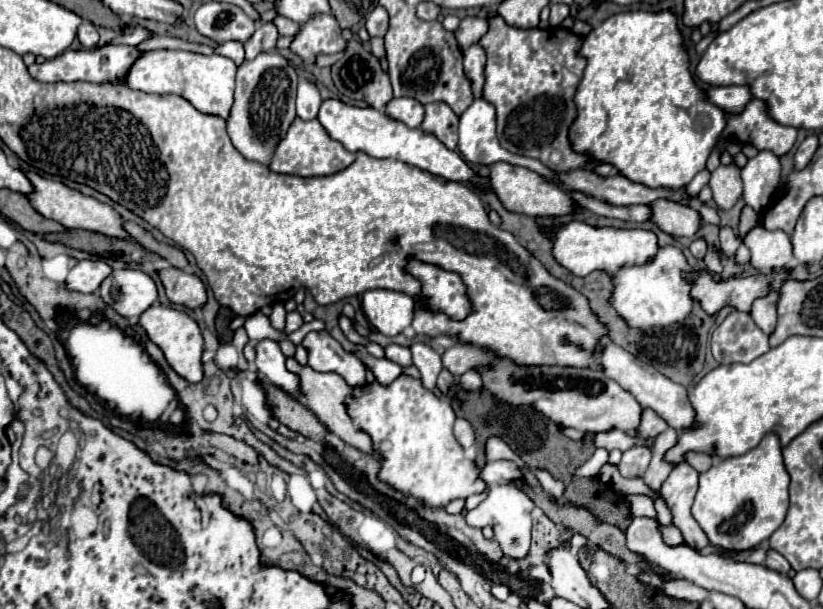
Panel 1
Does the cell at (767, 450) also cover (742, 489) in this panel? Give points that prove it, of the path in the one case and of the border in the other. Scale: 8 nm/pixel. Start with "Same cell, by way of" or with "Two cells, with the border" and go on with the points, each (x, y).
Same cell, by way of (770, 468)

